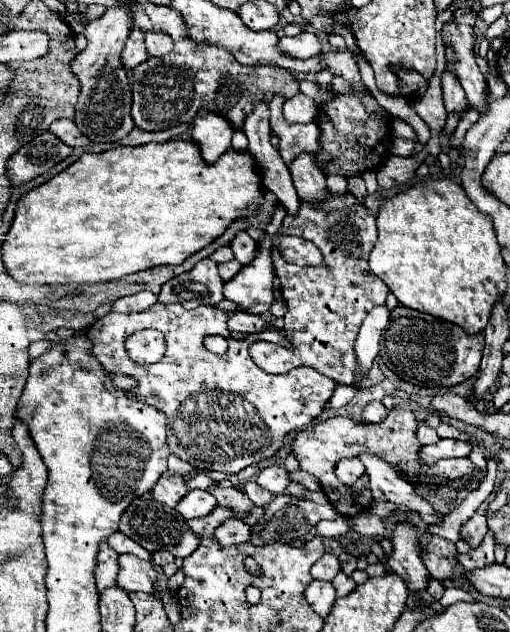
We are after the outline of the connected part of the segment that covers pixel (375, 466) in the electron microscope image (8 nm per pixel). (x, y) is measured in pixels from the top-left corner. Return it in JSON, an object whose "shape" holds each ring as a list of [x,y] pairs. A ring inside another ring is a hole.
{"shape":[[[361,453],[359,459],[367,469],[373,501],[391,501],[397,505],[405,505],[409,511],[417,511],[429,525],[441,521],[443,515],[415,493],[413,485],[407,479],[403,479],[397,467],[393,467],[375,453]]]}

